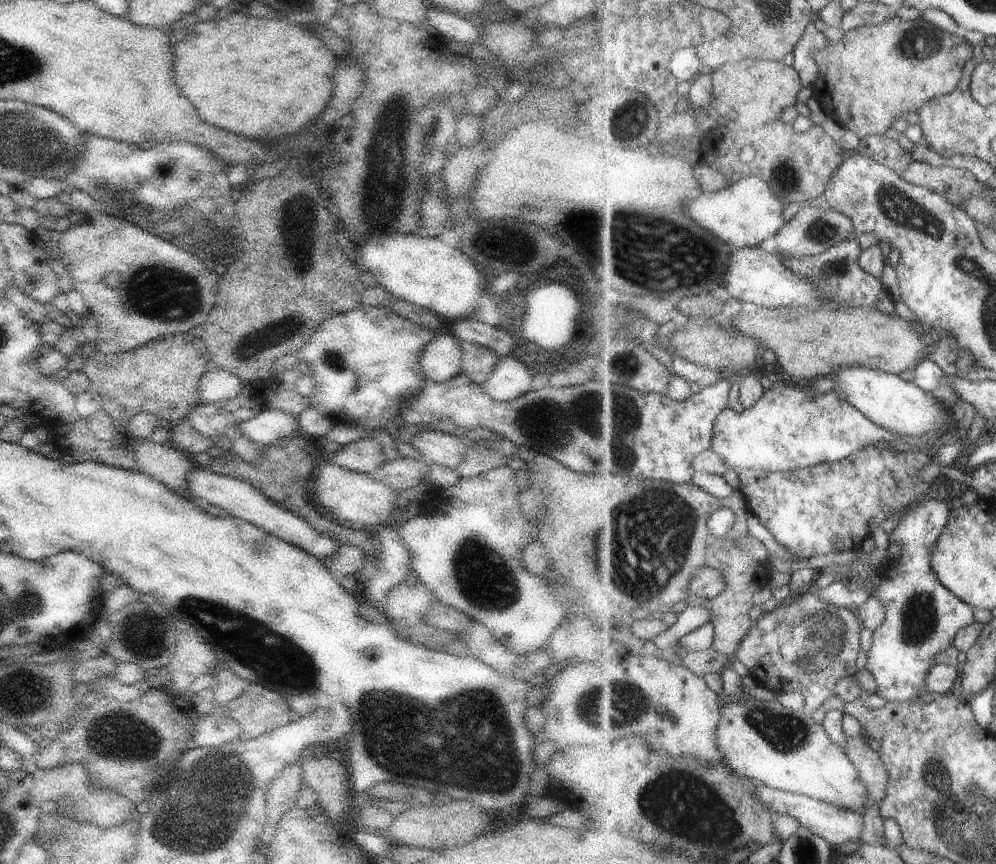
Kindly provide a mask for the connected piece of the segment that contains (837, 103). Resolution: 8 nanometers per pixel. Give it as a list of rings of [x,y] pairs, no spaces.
[[[896,16],[884,24],[859,26],[846,31],[842,41],[832,43],[817,55],[821,76],[812,86],[814,96],[827,114],[853,130],[861,139],[870,135],[884,135],[905,114],[919,113],[930,100],[954,92],[963,80],[968,62],[976,58],[972,47],[963,36],[943,31],[924,17],[904,20]]]

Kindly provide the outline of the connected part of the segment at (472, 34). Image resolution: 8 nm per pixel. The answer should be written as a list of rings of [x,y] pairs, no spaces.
[[[430,4],[427,16],[430,25],[444,40],[456,41],[464,45],[480,44],[480,26],[476,20],[460,17],[454,12]]]

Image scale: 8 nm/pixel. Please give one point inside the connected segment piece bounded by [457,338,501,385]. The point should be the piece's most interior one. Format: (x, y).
(478, 362)

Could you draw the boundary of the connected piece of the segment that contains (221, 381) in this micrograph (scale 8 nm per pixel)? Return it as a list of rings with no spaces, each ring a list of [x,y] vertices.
[[[210,361],[206,374],[200,380],[201,403],[216,405],[219,402],[228,402],[243,392],[245,384],[241,378],[229,370],[218,368]]]

